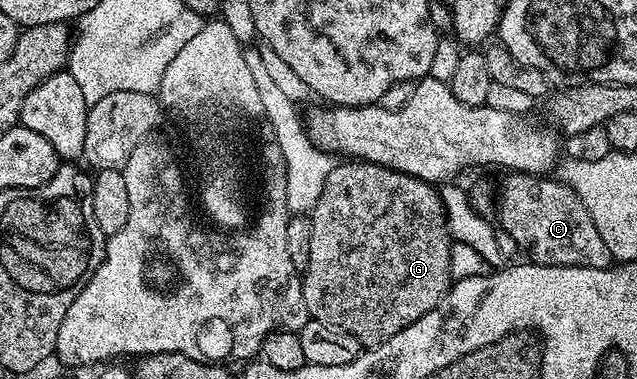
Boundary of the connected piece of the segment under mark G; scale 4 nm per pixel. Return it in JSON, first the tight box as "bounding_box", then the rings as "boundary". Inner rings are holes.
{"bounding_box":[302,161,454,349],"boundary":[[[340,161],[332,168],[332,172],[326,177],[326,185],[318,197],[316,206],[310,212],[312,228],[310,229],[310,259],[309,265],[302,272],[304,284],[304,300],[306,309],[311,318],[322,321],[334,329],[342,329],[350,333],[350,337],[358,337],[361,348],[371,349],[390,341],[394,333],[402,333],[406,325],[414,325],[430,309],[434,309],[442,301],[449,287],[454,282],[452,274],[452,244],[453,238],[448,233],[447,217],[444,213],[443,201],[440,200],[440,192],[433,184],[416,179],[401,171],[395,171],[389,167],[383,167],[377,163],[365,163],[363,161]]]}

